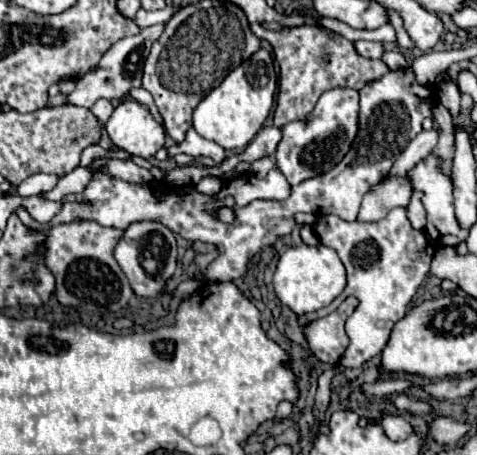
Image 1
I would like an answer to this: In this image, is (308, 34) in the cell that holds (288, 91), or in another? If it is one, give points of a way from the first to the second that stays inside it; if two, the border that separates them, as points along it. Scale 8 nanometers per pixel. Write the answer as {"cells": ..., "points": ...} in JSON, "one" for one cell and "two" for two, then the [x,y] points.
{"cells":"one","points":[[294,93],[314,59]]}

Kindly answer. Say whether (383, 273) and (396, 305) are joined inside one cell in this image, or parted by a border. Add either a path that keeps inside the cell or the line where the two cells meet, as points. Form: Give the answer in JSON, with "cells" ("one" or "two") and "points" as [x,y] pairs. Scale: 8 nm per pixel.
{"cells":"one","points":[[395,305]]}

